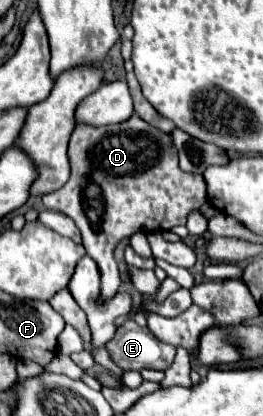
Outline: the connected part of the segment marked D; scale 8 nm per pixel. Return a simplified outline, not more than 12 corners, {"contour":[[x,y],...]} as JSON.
{"contour":[[137,114],[77,126],[71,176],[43,196],[119,290],[131,234],[185,224],[205,180]]}

